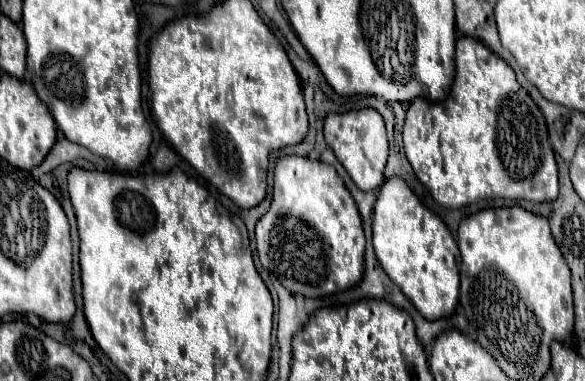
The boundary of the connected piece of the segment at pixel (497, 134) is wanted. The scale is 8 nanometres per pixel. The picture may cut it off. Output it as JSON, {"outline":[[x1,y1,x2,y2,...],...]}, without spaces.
{"outline":[[457,37,455,48,455,77,451,95,443,103,433,103,417,97,409,103,403,125,405,155,419,177,431,191,433,199,443,207,463,207,479,199,529,199,553,201,557,199,557,165,549,143,543,113,517,83,515,73,507,63,479,39]]}

